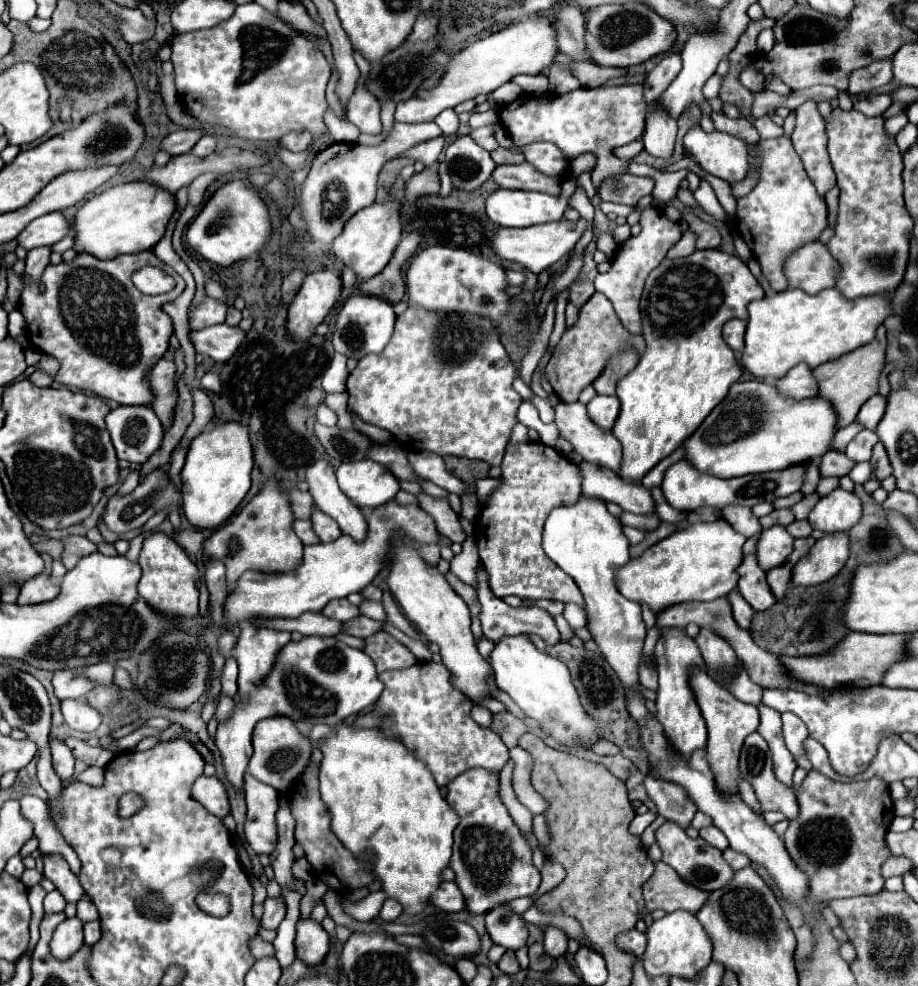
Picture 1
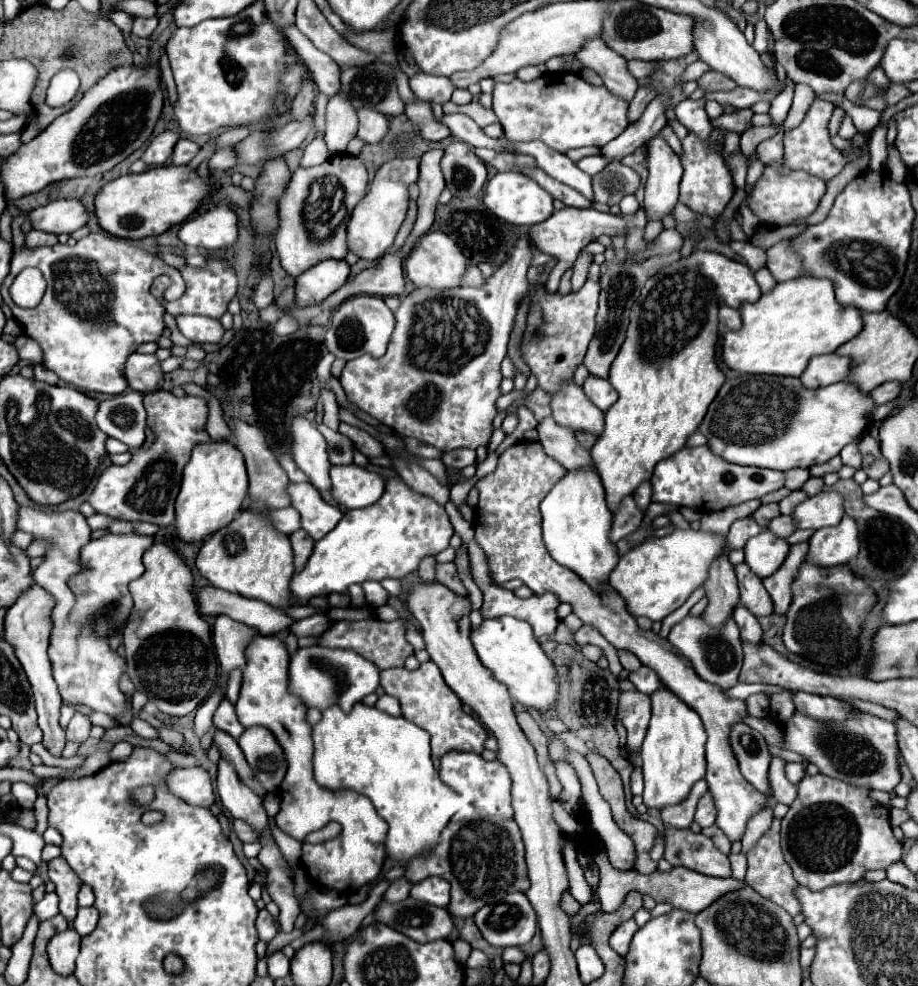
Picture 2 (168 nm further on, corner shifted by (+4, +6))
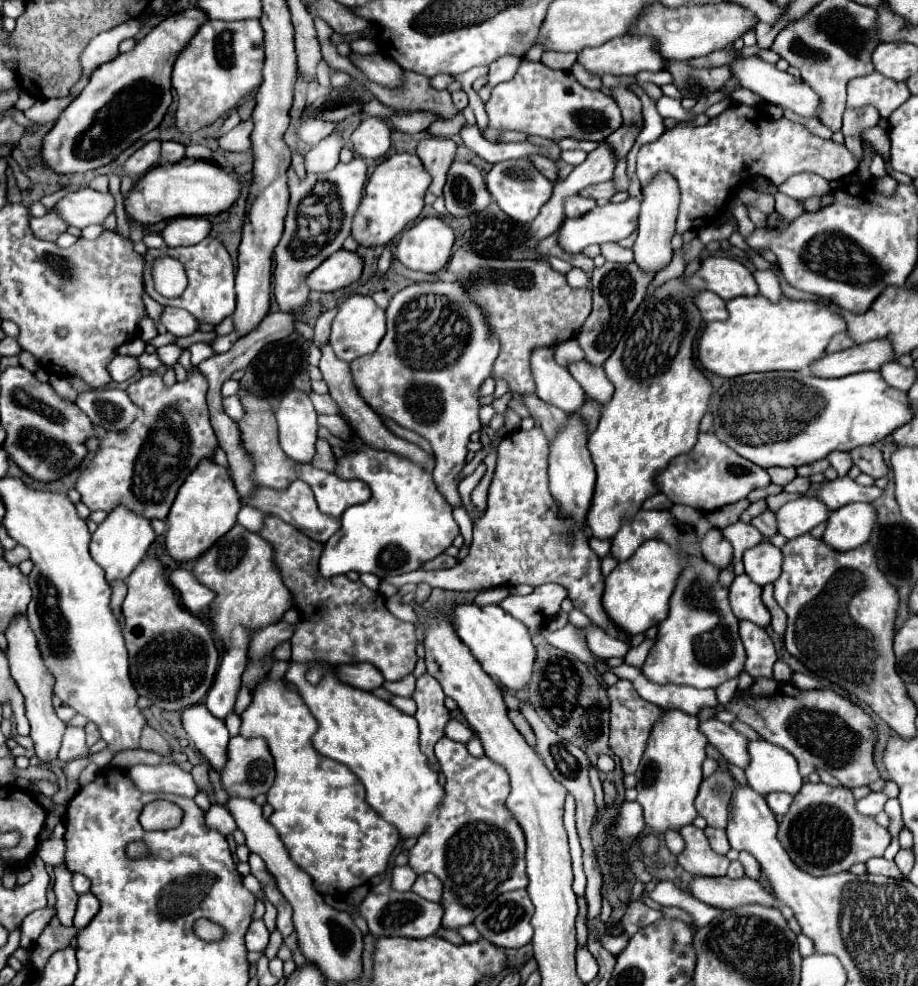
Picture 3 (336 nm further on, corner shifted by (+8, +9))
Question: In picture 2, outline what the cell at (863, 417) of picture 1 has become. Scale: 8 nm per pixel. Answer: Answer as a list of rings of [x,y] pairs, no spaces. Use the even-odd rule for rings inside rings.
[[[885,382],[885,384],[881,384],[881,386],[877,386],[873,392],[871,392],[871,398],[875,400],[875,404],[885,404],[885,402],[891,402],[891,400],[895,400],[897,396],[899,396],[899,392],[901,392],[901,382]]]

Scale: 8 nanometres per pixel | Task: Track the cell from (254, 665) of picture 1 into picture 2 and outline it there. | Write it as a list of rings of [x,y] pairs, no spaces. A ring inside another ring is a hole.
[[[257,636],[249,644],[247,666],[243,668],[243,686],[235,704],[239,722],[245,728],[265,726],[273,732],[287,760],[287,774],[281,782],[281,810],[275,816],[277,826],[301,842],[301,866],[323,888],[343,894],[357,892],[361,886],[375,880],[385,860],[385,836],[387,824],[375,812],[371,800],[353,790],[331,792],[319,786],[313,778],[313,742],[311,726],[307,724],[307,706],[299,696],[289,692],[289,654],[285,644],[275,636]],[[329,822],[339,822],[341,832],[333,840],[321,844],[309,844],[307,834],[325,828]]]

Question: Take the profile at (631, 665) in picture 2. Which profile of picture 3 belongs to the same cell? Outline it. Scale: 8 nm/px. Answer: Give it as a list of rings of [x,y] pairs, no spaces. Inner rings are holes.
[[[591,625],[589,629],[585,629],[587,633],[587,643],[593,655],[597,655],[599,659],[607,659],[607,657],[625,657],[625,653],[629,651],[629,643],[609,637],[603,629],[599,629],[597,625]]]

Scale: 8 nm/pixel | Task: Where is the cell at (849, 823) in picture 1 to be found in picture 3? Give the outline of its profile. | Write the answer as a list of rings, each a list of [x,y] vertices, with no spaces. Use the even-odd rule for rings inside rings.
[[[803,783],[795,795],[787,815],[779,823],[777,839],[805,873],[823,877],[849,871],[855,863],[867,863],[871,857],[883,857],[891,835],[873,817],[857,811],[857,799],[847,787],[833,787],[827,783]]]

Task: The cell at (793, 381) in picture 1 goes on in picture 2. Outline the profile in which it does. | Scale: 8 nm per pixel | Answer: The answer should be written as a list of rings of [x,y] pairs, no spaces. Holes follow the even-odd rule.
[[[837,354],[815,356],[809,362],[807,370],[801,374],[801,382],[807,388],[819,388],[819,386],[829,386],[829,384],[841,382],[851,372],[849,362],[851,362],[849,356],[837,356]]]

